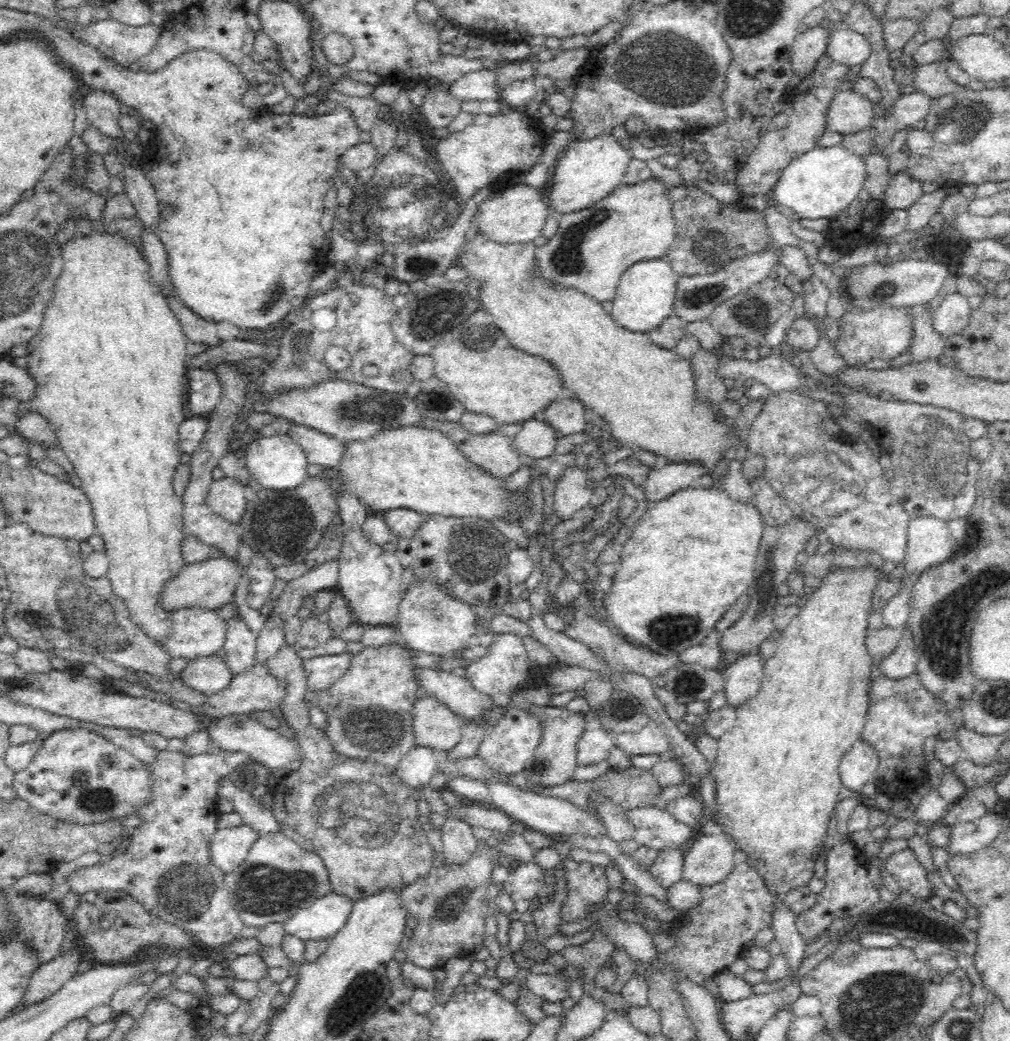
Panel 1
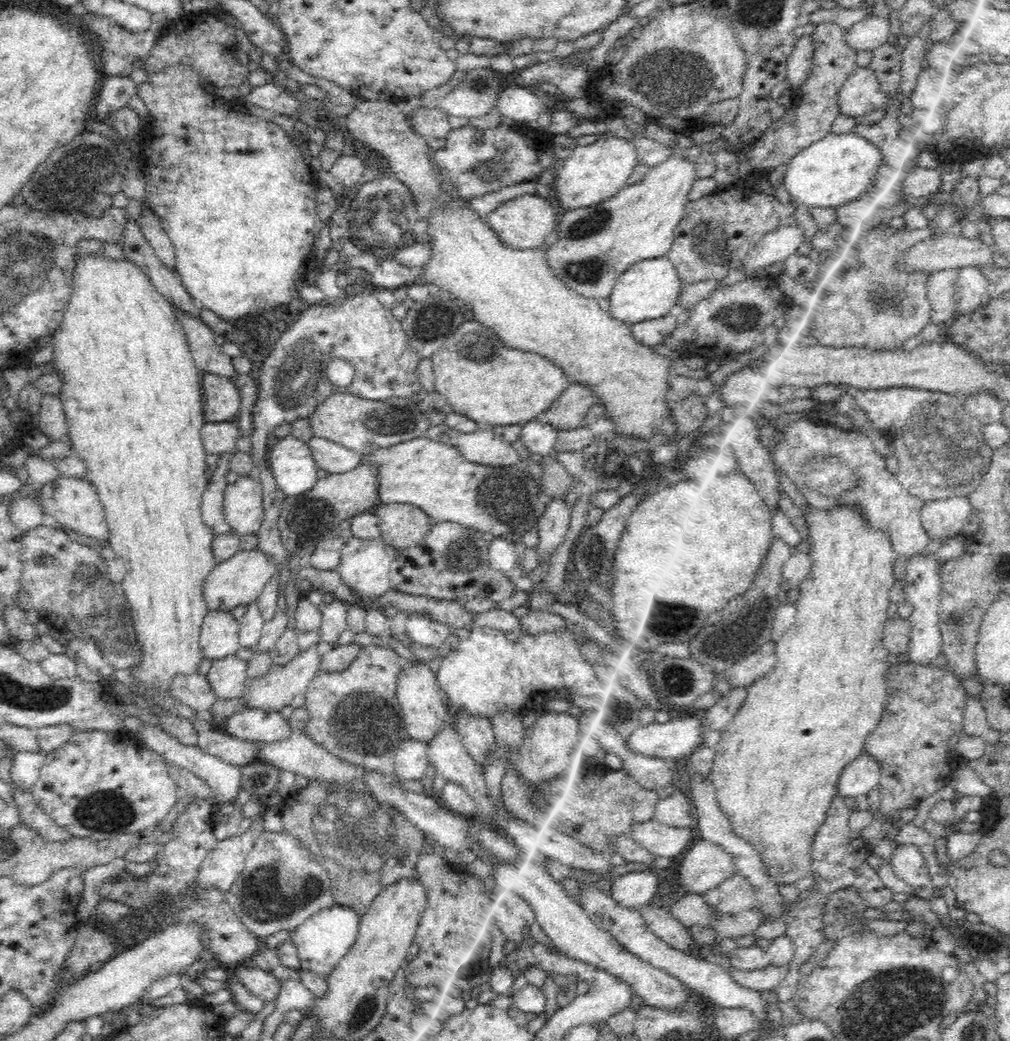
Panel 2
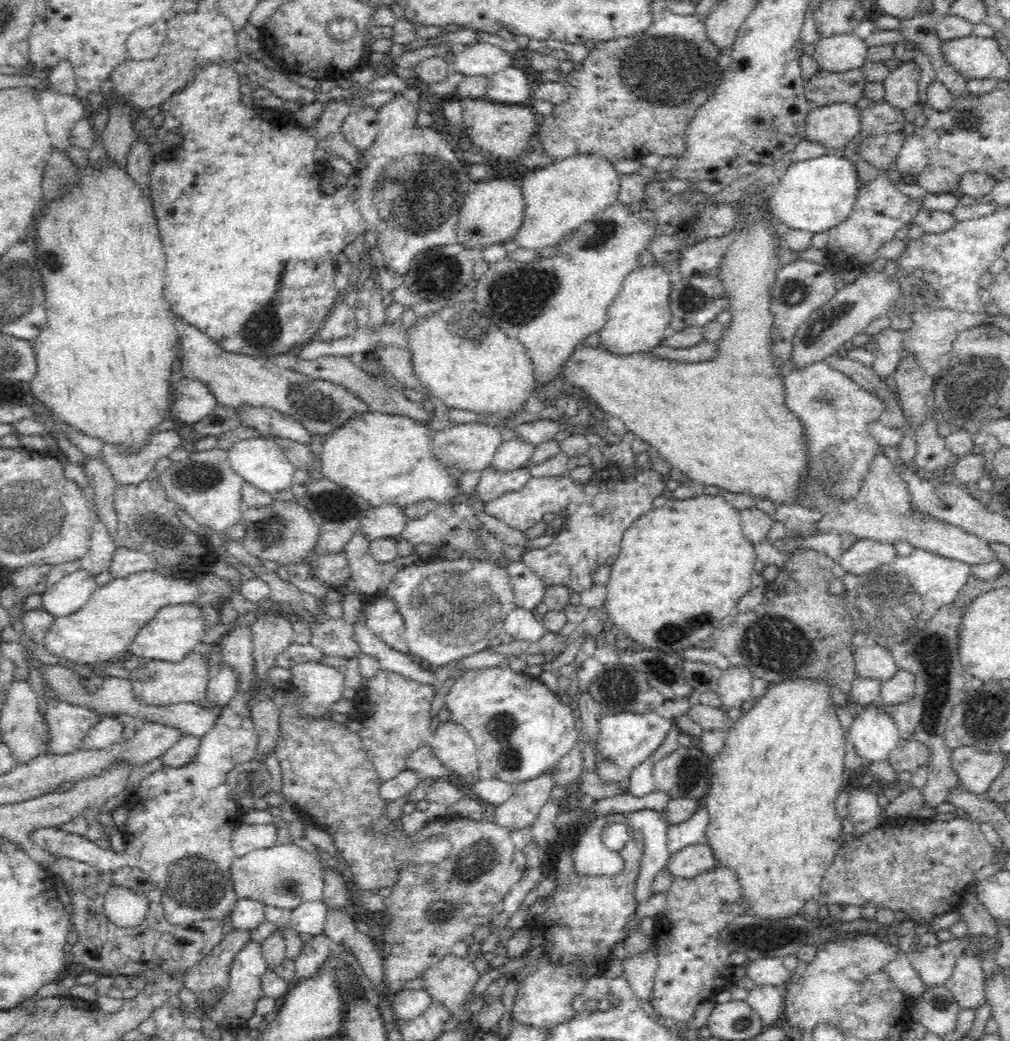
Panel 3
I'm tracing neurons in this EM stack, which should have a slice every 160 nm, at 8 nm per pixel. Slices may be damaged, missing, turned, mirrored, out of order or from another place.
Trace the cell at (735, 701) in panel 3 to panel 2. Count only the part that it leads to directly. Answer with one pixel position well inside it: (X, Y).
(745, 671)

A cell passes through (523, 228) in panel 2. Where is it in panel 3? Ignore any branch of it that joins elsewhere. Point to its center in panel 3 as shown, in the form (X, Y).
(492, 213)

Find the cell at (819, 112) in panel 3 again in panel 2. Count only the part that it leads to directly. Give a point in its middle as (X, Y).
(861, 94)

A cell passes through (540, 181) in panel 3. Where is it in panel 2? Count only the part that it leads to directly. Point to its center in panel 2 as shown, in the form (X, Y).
(594, 173)

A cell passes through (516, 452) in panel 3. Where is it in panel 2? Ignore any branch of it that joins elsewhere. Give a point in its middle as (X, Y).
(540, 438)

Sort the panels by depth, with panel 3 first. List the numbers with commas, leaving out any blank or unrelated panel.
3, 1, 2

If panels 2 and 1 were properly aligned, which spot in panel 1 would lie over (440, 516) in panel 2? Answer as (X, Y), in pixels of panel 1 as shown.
(448, 519)

